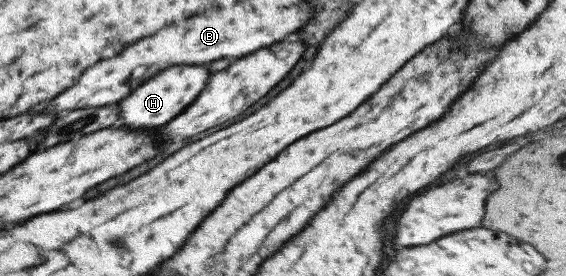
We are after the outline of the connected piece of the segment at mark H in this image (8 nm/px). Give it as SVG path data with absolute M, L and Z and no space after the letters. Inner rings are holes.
M184 65L184 69L168 67L166 73L160 71L156 77L148 79L138 89L134 89L122 103L118 103L118 125L136 129L136 131L164 125L166 121L176 117L188 103L192 103L196 99L196 95L202 91L206 79L208 79L208 71L204 67Z

